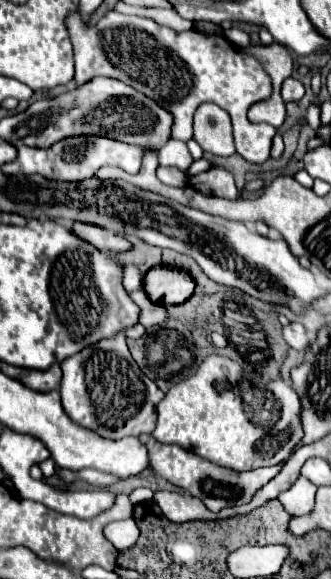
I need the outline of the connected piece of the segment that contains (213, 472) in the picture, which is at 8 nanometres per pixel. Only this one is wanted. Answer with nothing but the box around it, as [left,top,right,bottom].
[139,434,281,512]

